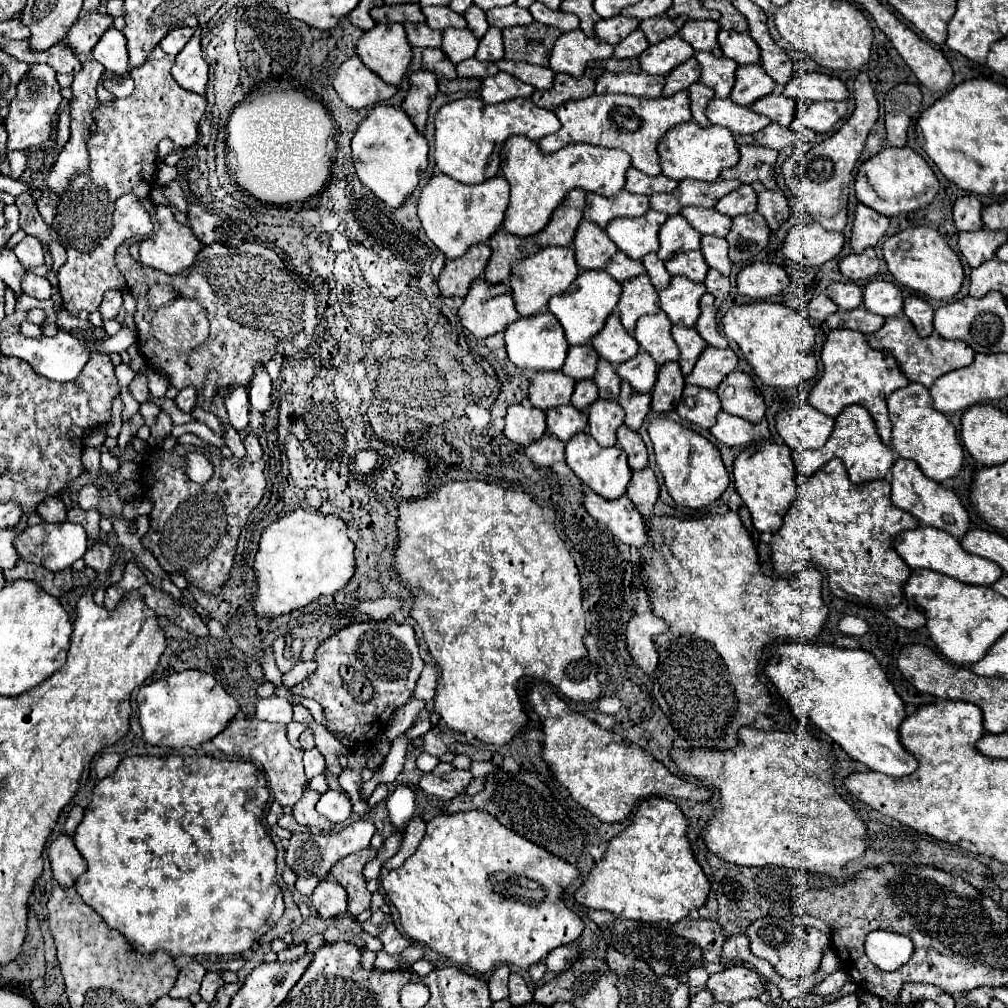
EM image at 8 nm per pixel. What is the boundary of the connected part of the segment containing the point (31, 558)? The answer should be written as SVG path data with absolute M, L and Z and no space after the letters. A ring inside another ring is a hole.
M63 521L63 523L39 523L39 525L33 525L33 527L25 527L21 531L21 535L17 537L15 541L15 547L21 555L23 561L29 561L29 563L35 563L35 565L41 565L45 567L47 571L63 571L67 567L71 567L77 559L81 559L87 551L87 533L81 525L77 523L71 523L71 521Z

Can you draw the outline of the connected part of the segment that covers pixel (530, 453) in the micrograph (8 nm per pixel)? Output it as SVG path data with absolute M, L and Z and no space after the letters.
M545 435L543 439L531 443L525 447L525 455L537 465L537 467L551 467L557 461L565 459L565 443L559 441L553 435Z

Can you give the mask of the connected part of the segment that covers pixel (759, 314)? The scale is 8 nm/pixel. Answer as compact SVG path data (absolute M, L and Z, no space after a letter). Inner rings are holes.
M755 301L731 307L721 323L725 335L739 345L743 357L765 385L797 387L815 377L817 361L811 349L815 343L815 331L795 309L767 301Z

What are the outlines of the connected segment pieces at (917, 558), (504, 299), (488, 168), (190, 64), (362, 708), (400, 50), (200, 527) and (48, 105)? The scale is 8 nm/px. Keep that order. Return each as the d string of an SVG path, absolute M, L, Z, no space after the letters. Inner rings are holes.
M925 525L925 527L917 527L913 531L899 533L895 537L895 549L911 569L919 569L919 567L933 569L937 573L945 573L945 575L949 575L957 581L969 583L969 585L993 585L1003 575L1003 571L1001 571L1001 567L997 567L997 563L983 559L979 555L965 553L961 543L955 537L951 537L947 531L941 531L937 527Z
M483 277L471 283L465 303L459 309L459 319L465 329L475 337L485 339L495 333L503 333L507 323L519 317L509 283L489 285Z
M463 97L451 101L435 115L435 163L441 173L459 183L483 183L499 175L499 153L511 135L543 139L559 129L559 119L553 111L541 109L531 99L517 97L511 101L489 105L479 97Z
M193 35L187 45L181 49L181 53L175 59L175 65L171 69L175 81L197 95L205 93L205 85L207 85L207 73L209 73L209 65L203 59L201 53L201 45L199 45L199 37Z
M385 621L381 623L353 623L351 627L347 629L341 629L341 631L335 631L329 639L325 639L319 647L317 647L317 653L315 653L315 661L317 661L317 671L307 679L305 687L303 683L301 685L295 685L291 691L297 693L297 695L303 695L303 697L309 697L309 699L315 699L317 703L321 703L323 711L325 711L325 717L327 717L327 729L333 733L333 735L347 735L351 739L351 745L361 745L361 743L369 743L373 741L373 737L381 731L387 729L389 721L391 721L391 715L397 707L405 705L411 697L413 697L413 689L415 689L415 683L421 675L421 669L423 669L423 659L419 655L419 645L417 645L417 639L415 639L415 633L413 633L413 627L411 625L399 625L399 623L391 623L387 625ZM341 665L351 665L359 671L365 673L365 677L371 681L373 685L373 699L367 701L367 703L359 703L355 701L355 697L343 687L343 679L339 675L339 667Z
M379 23L373 31L363 33L357 55L385 83L401 85L411 63L411 45L401 23Z
M249 434L244 439L246 448L246 456L243 459L231 457L211 457L209 453L201 451L211 463L213 463L213 477L205 483L193 483L185 471L181 469L181 459L185 457L185 453L197 449L197 447L185 447L185 445L177 445L171 451L163 451L163 449L151 449L151 459L145 461L141 475L145 475L145 483L149 487L147 497L153 503L153 511L149 513L149 531L141 537L141 543L147 551L153 553L153 557L159 561L159 565L169 573L169 575L183 575L191 585L199 587L201 591L205 591L207 595L215 597L219 595L227 583L229 583L229 575L231 575L231 567L233 567L233 559L235 559L235 549L237 549L237 539L239 533L249 517L249 513L259 505L259 501L263 499L263 491L265 491L265 461L263 461L263 451L257 437Z
M43 63L31 65L31 71L17 85L17 95L9 105L9 115L5 117L5 129L9 133L7 151L25 151L29 147L41 145L51 135L51 121L61 103L61 87L57 83L57 73Z

